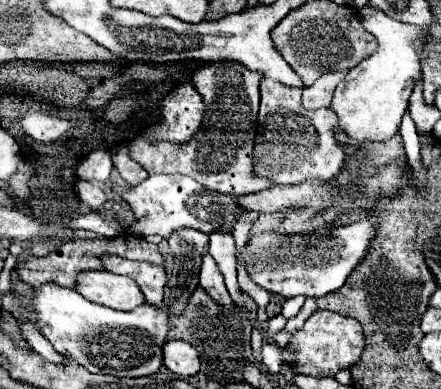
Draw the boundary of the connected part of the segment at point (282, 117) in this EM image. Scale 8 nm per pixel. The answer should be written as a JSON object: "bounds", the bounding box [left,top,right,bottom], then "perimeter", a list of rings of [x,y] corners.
{"bounds":[253,79,345,185],"perimeter":[[[275,79],[261,81],[261,109],[257,119],[257,139],[253,147],[253,173],[267,177],[273,185],[297,185],[333,179],[345,153],[333,137],[337,115],[325,109],[309,111],[301,105],[301,87],[285,87]]]}

